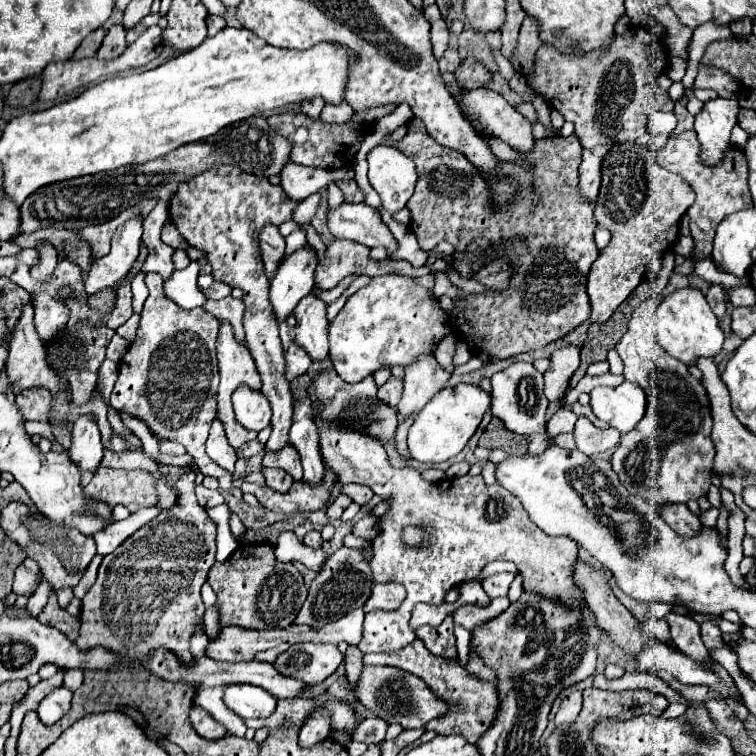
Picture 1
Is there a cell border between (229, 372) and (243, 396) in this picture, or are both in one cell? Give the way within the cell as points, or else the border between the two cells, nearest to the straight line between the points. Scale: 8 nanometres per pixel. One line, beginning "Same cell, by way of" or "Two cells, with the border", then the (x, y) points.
Two cells, with the border (258, 433), (255, 430), (245, 429), (236, 420), (232, 404), (232, 394), (241, 385), (248, 386), (253, 390), (261, 390)

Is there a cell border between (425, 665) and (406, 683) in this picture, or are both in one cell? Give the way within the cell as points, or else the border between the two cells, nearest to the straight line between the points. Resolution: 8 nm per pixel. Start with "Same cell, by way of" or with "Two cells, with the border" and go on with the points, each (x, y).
Two cells, with the border (372, 665), (393, 666), (410, 674), (415, 674), (417, 677), (422, 678), (428, 685), (428, 688), (436, 695), (436, 698), (445, 702)

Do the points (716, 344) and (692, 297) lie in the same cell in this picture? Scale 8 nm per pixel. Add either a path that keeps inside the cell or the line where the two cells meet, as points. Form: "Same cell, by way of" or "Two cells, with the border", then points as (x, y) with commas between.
Same cell, by way of (703, 321)

